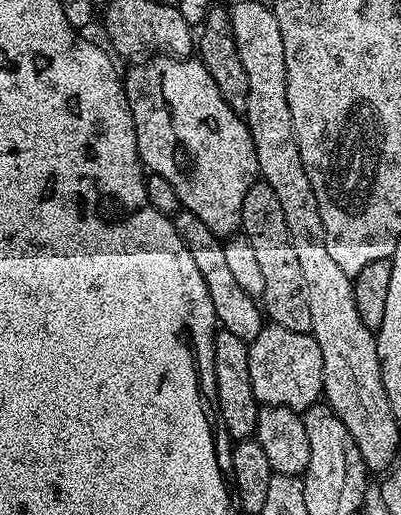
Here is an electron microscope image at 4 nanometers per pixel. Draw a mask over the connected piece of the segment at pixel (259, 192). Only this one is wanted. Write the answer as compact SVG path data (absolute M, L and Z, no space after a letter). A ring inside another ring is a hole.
M255 180L252 188L248 188L242 205L240 230L252 244L264 275L264 292L260 305L265 317L280 328L292 328L292 332L309 334L312 328L312 311L308 308L308 296L304 292L302 269L290 246L288 224L284 224L284 208L267 182Z

